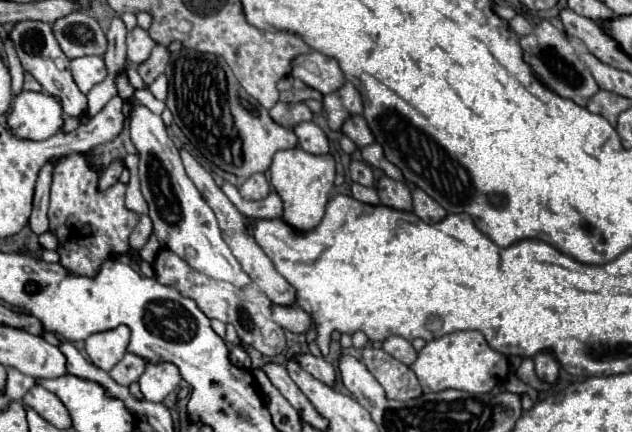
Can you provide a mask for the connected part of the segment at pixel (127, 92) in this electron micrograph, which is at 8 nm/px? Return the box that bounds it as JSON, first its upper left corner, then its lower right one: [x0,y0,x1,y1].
[114,67,252,291]

